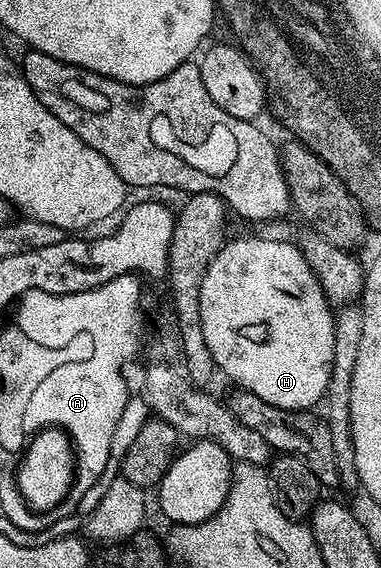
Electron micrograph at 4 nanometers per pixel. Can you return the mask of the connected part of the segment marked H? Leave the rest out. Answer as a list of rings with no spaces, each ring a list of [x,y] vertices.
[[[273,237],[226,240],[201,280],[199,315],[203,339],[207,341],[214,366],[220,372],[222,369],[238,390],[255,395],[276,409],[309,411],[317,406],[327,387],[335,355],[335,313],[298,246],[296,249],[291,242],[276,241]]]

